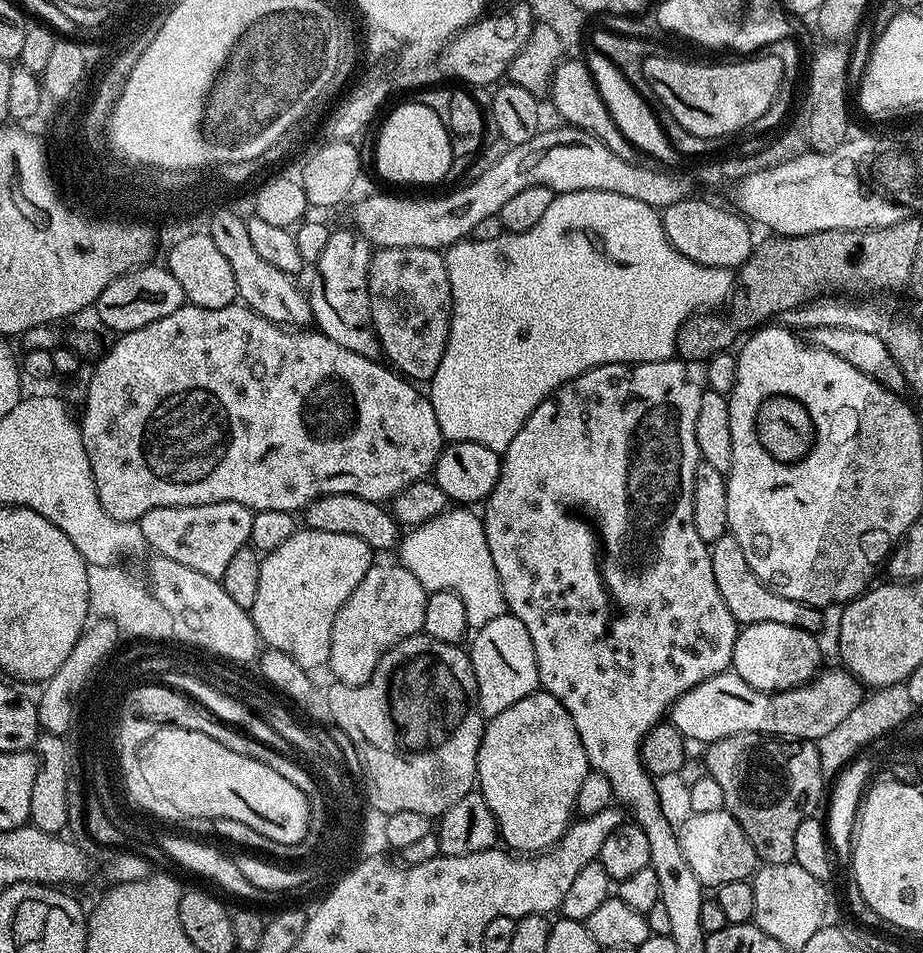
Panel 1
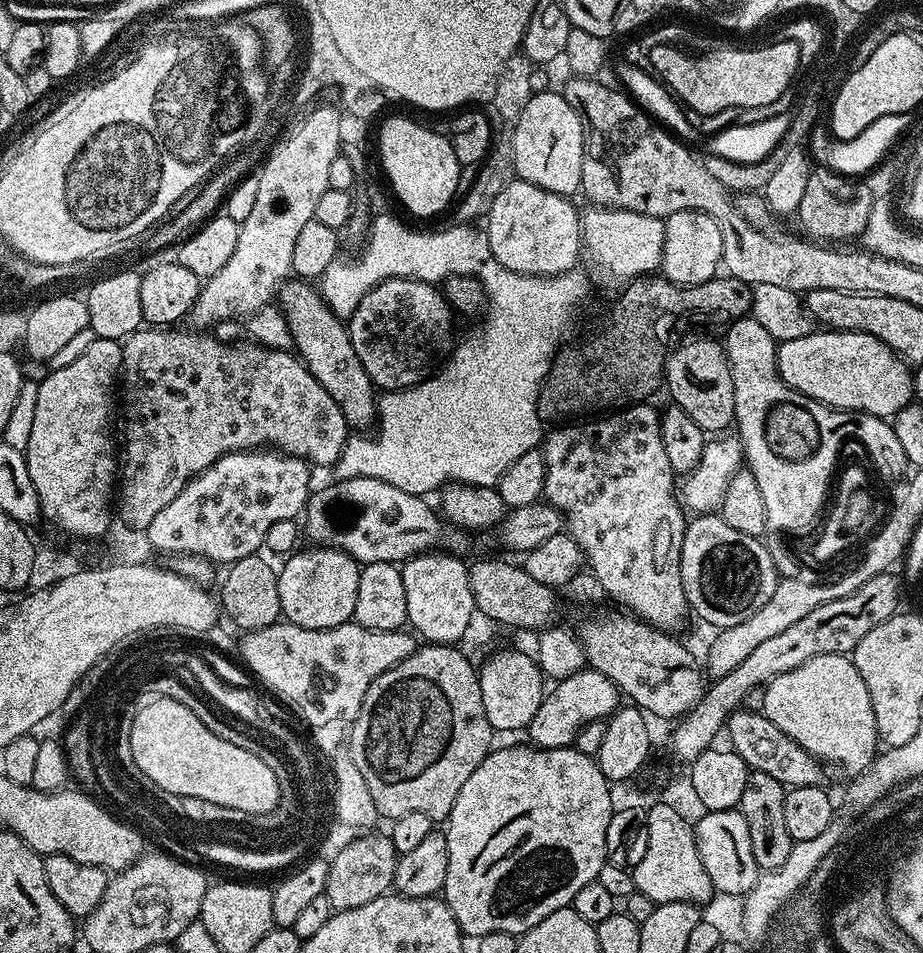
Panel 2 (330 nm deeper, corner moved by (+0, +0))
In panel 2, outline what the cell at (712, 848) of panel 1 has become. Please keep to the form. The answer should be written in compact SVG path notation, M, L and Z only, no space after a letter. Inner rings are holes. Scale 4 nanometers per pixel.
M739 810L730 812L705 812L704 817L695 821L694 831L698 854L702 858L702 866L706 866L706 874L710 874L710 882L717 893L725 892L745 897L756 885L758 869L754 862L754 846L750 846L750 830L746 830L746 818Z

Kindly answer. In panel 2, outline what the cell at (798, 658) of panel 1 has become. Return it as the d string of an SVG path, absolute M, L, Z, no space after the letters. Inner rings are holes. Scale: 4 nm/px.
M847 655L812 656L810 662L771 680L762 695L766 719L825 765L837 764L848 774L859 774L877 755L874 706L862 674Z

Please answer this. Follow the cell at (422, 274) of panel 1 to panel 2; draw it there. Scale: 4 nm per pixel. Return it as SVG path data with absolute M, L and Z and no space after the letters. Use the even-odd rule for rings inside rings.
M395 276L374 285L346 320L350 342L373 388L384 392L400 392L404 388L412 388L427 380L433 371L432 359L439 354L440 348L453 343L452 316L454 317L452 305L435 283L411 280L409 276Z

